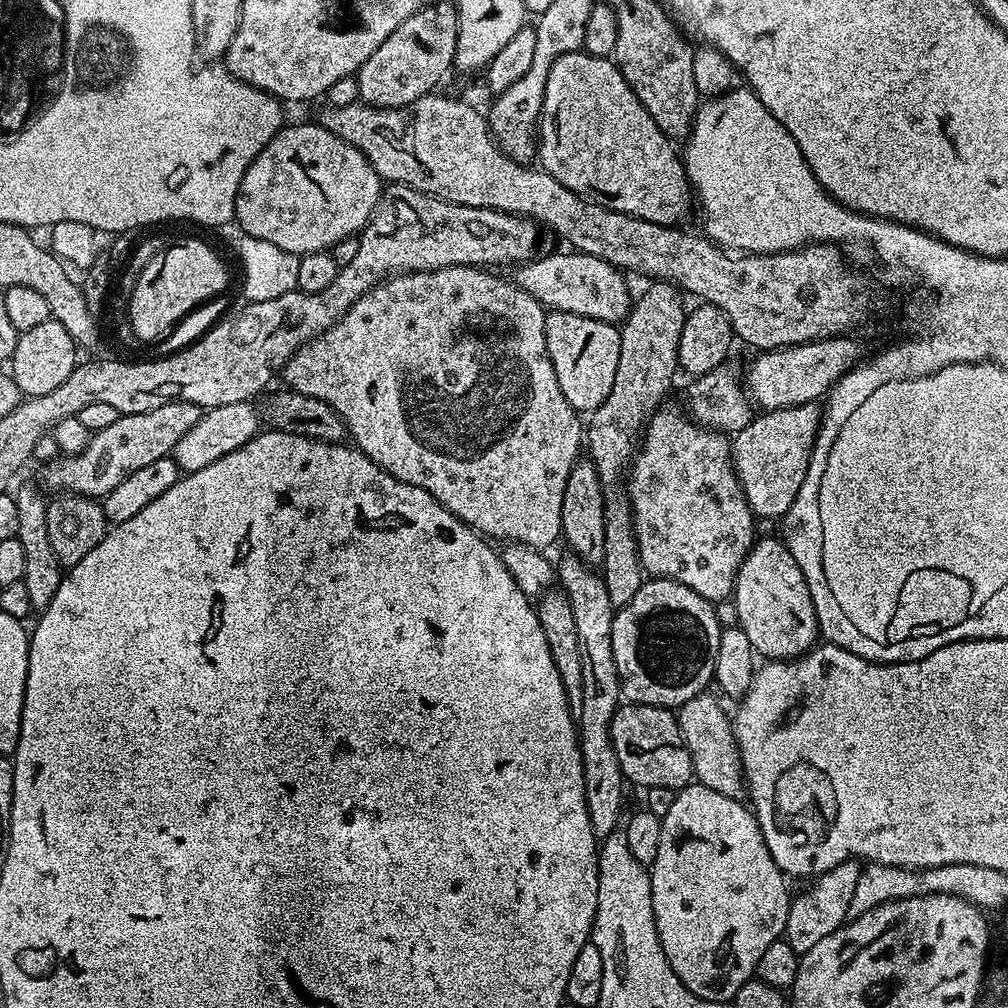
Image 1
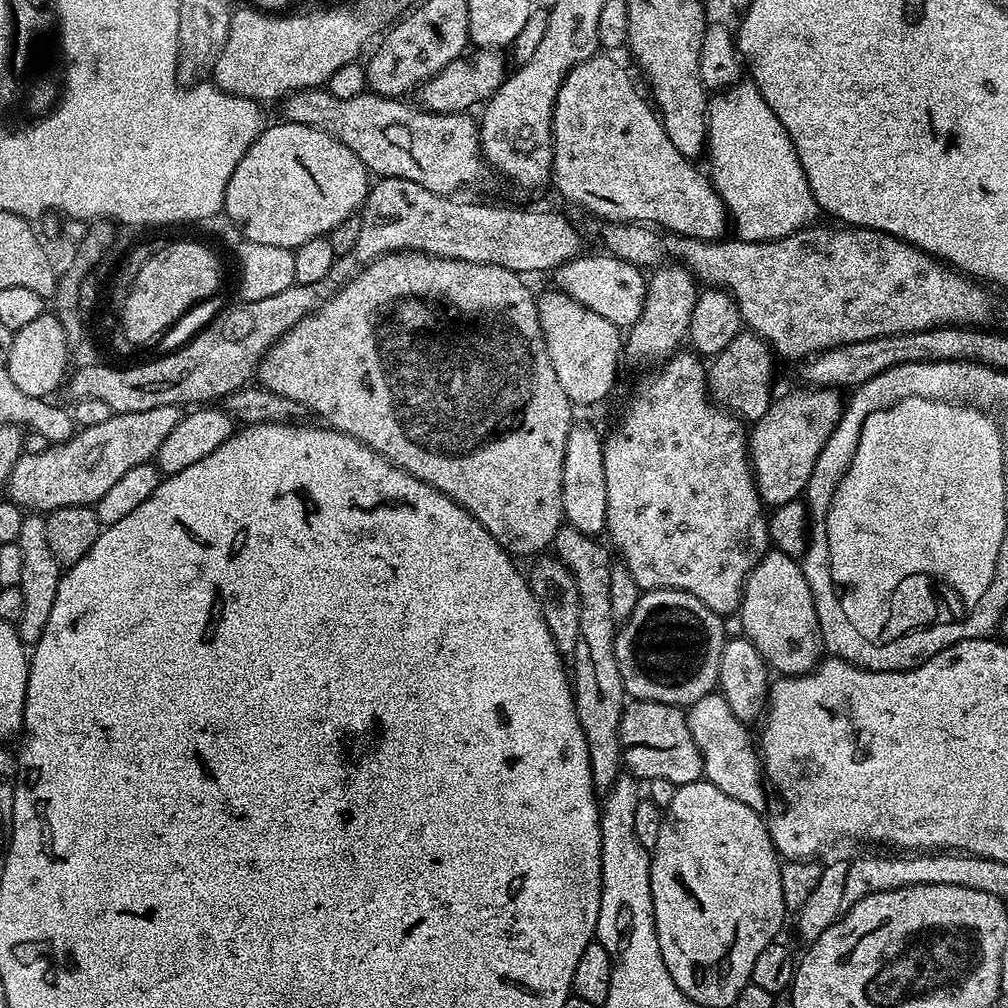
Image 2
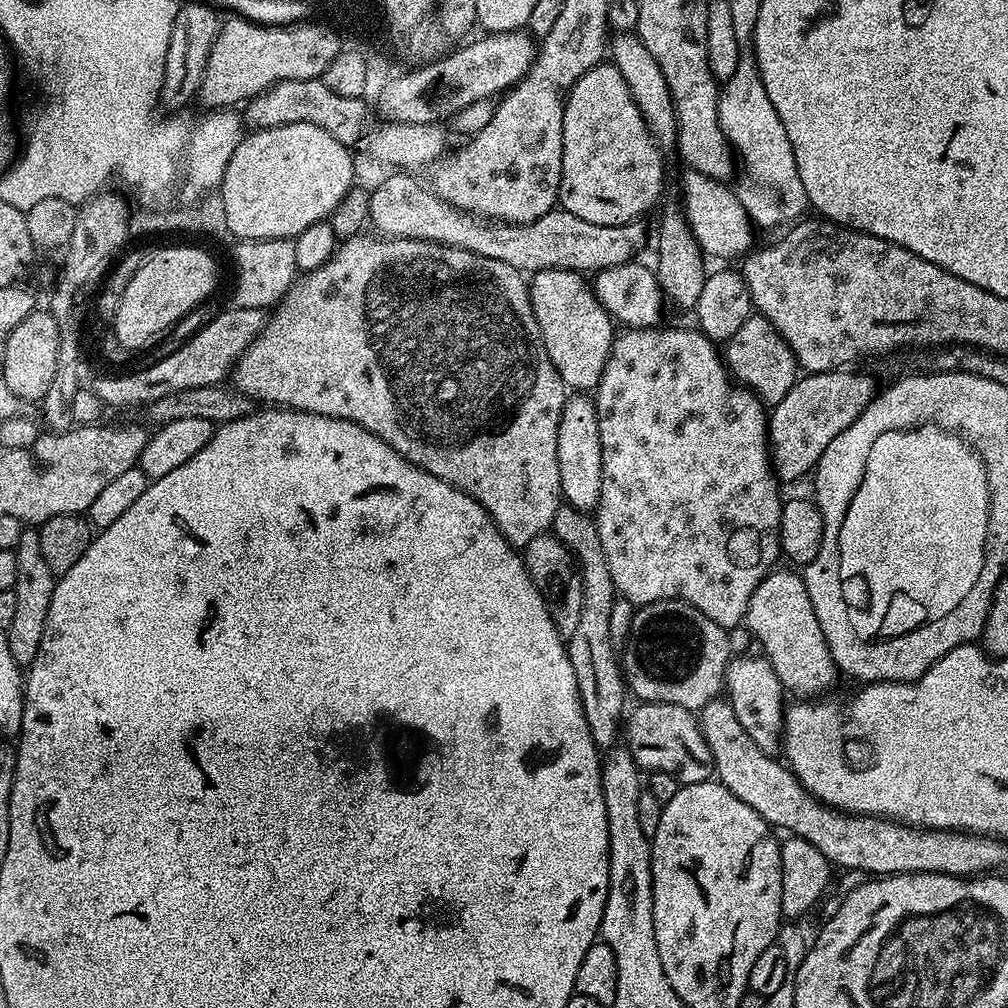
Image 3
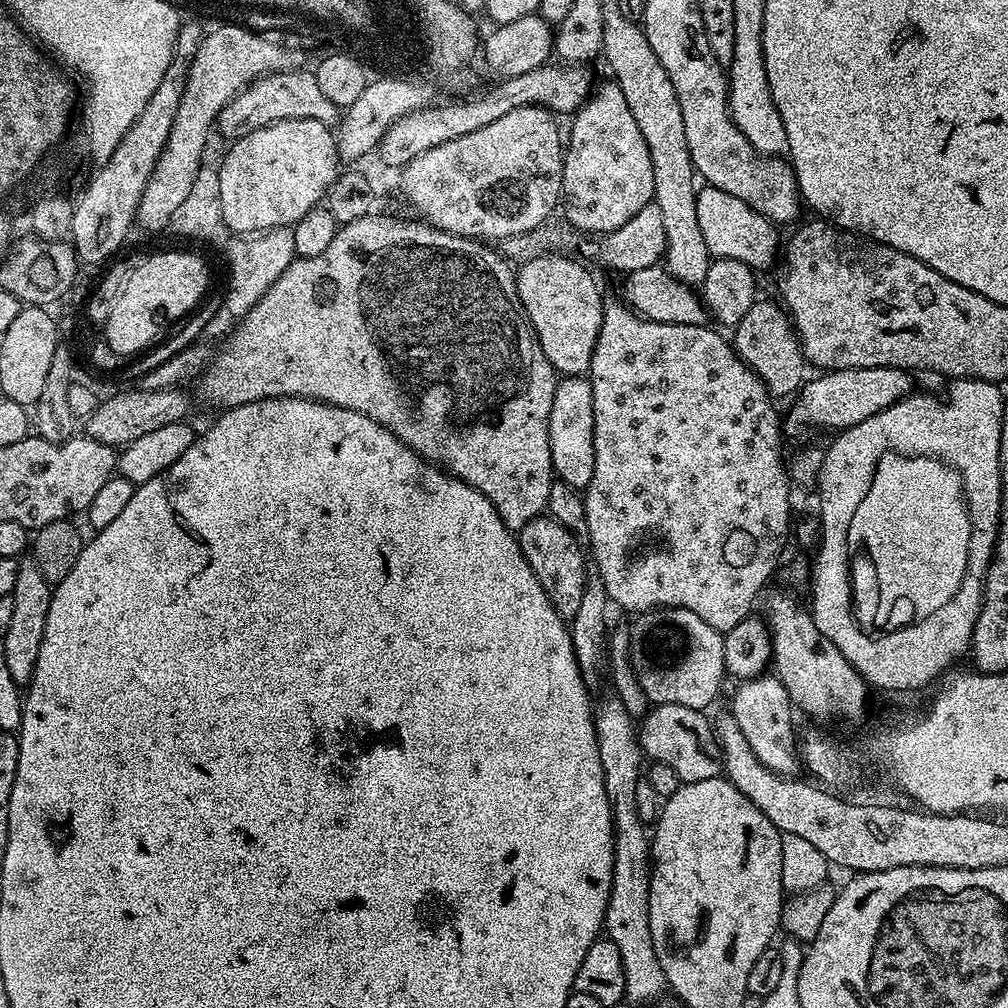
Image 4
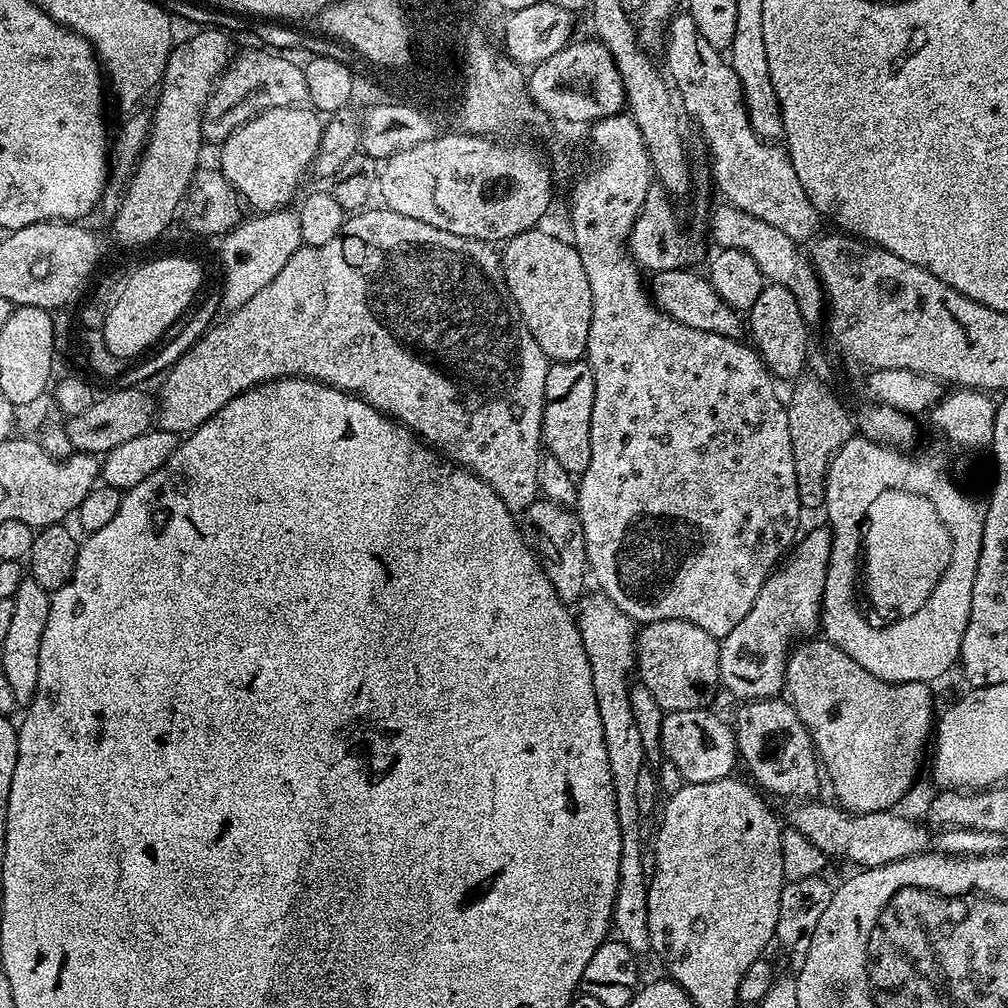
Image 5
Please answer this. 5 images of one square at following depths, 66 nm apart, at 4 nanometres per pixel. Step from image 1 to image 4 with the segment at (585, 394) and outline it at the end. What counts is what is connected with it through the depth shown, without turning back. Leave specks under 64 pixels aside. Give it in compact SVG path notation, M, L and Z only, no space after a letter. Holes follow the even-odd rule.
M545 250L539 256L531 256L515 269L516 285L520 306L528 317L529 324L536 329L546 358L552 363L557 373L564 376L584 376L591 369L594 346L598 342L598 334L602 330L605 297L600 297L600 288L596 280L579 264L579 259L571 260L556 250Z

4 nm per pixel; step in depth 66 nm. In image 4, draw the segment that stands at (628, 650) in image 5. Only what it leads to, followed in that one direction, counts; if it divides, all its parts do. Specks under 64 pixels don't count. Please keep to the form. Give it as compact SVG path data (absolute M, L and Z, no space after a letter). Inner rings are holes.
M609 698L594 712L598 754L602 758L602 774L608 801L612 807L612 837L614 838L614 870L608 909L604 915L607 939L618 946L622 954L622 970L626 974L624 1000L632 1004L644 1004L660 991L665 991L666 981L660 973L660 963L654 954L654 942L650 938L650 914L648 891L650 890L650 836L646 826L638 818L638 806L634 790L642 779L642 753L637 725L622 706L622 702Z

